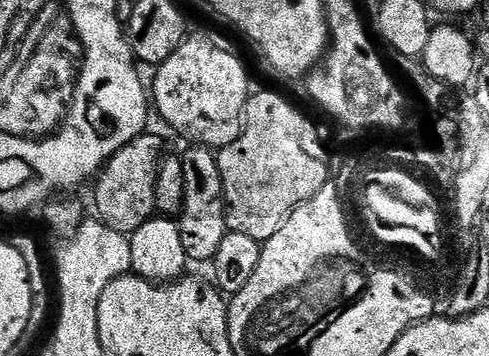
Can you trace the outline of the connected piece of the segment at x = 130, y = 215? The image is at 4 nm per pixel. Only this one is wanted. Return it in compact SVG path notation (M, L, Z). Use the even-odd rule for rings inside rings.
M152 133L137 136L129 145L125 145L117 152L107 166L99 172L95 187L95 207L98 218L109 229L119 234L132 236L141 225L152 219L156 214L155 190L159 165L165 155L163 143Z

